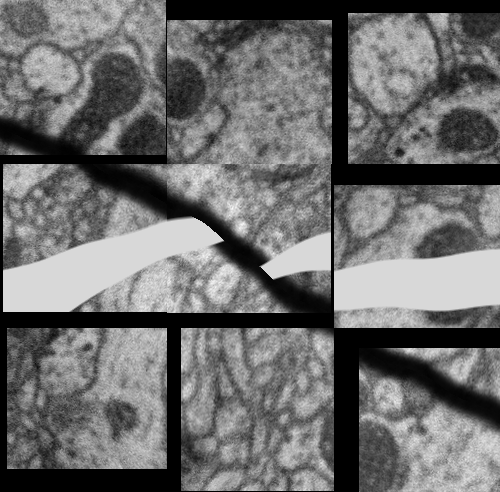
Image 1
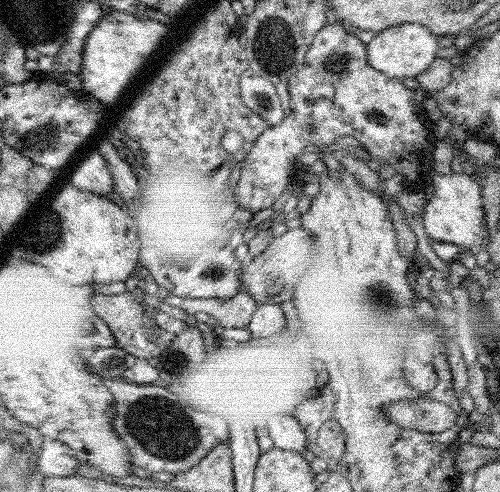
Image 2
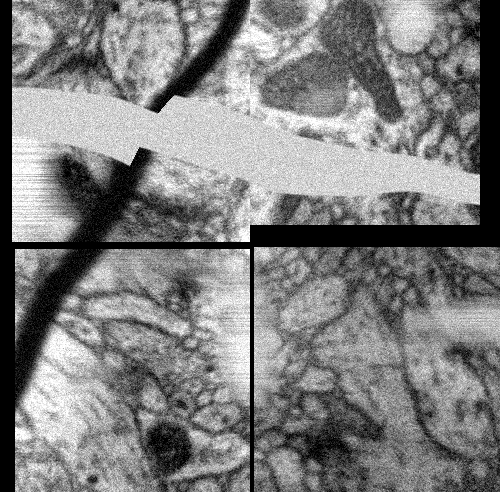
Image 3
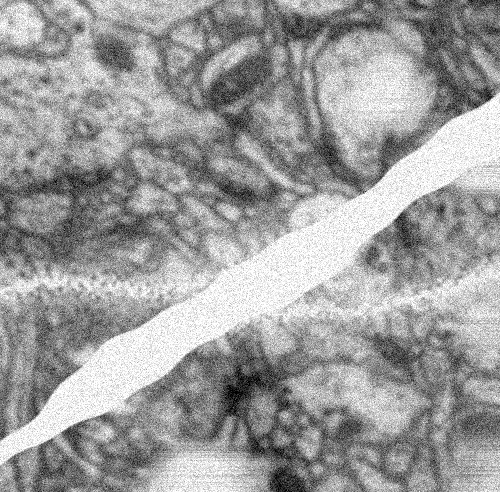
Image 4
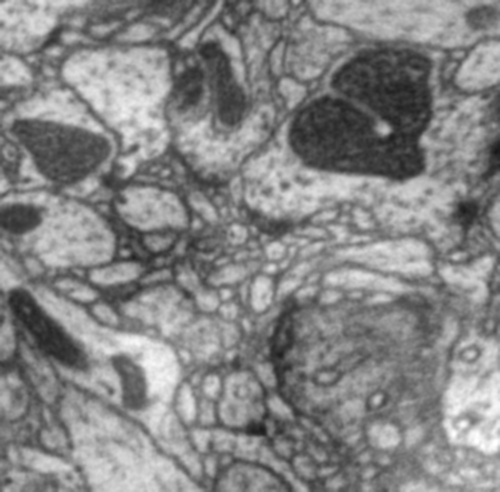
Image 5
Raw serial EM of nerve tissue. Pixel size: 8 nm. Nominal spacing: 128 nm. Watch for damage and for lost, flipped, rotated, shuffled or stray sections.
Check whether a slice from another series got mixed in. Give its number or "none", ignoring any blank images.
none

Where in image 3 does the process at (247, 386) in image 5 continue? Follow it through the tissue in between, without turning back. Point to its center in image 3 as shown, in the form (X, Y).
(220, 417)

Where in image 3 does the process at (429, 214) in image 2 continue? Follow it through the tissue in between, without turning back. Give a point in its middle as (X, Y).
(440, 213)

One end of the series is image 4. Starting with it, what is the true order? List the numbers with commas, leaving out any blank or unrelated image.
4, 5, 3, 1, 2

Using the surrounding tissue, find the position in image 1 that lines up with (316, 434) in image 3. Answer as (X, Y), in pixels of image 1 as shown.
(191, 467)

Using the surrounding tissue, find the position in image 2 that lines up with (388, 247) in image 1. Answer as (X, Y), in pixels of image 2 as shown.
(83, 218)

